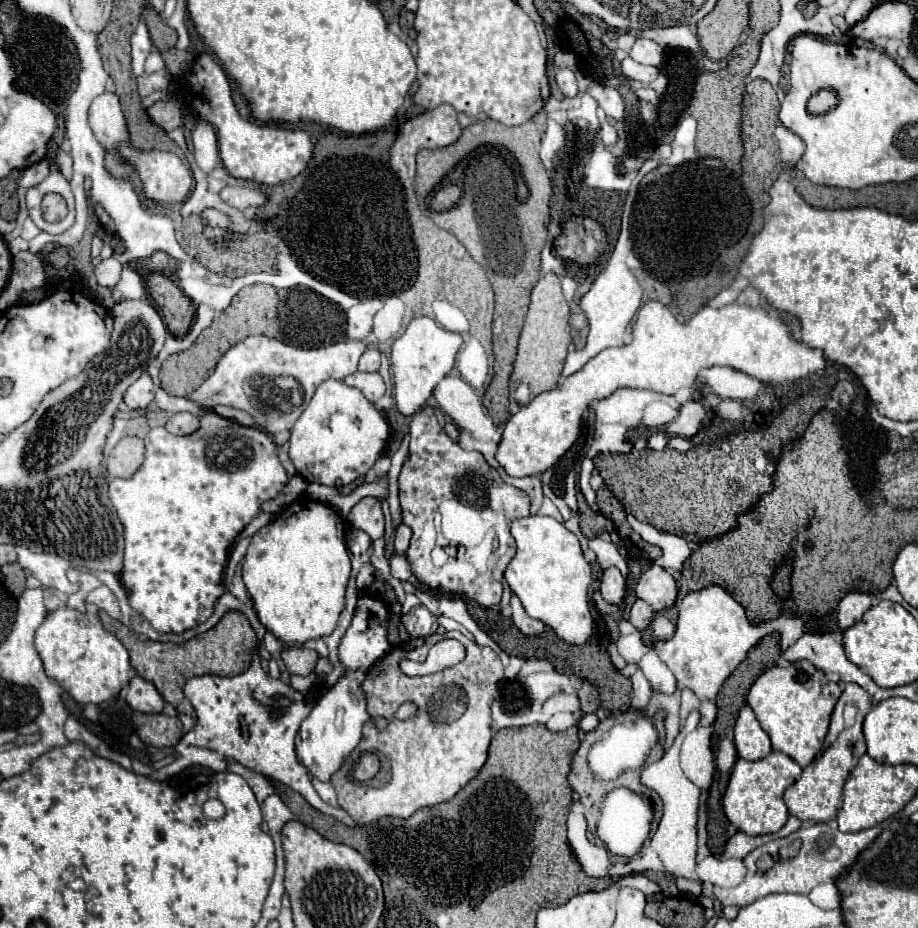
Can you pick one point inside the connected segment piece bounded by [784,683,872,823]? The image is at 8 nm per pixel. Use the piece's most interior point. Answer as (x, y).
(816, 795)

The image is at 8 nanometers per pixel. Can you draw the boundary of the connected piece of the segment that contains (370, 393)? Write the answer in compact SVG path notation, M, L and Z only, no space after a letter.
M356 371L352 375L348 375L344 379L346 385L350 387L356 387L364 393L364 397L370 401L370 403L376 403L382 395L384 395L384 381L378 373L362 373L362 371Z

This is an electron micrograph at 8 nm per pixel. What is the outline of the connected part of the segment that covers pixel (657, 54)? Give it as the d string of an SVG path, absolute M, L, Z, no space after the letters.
M638 37L632 51L630 51L630 57L642 65L654 65L658 67L662 63L662 47L658 43L654 43L652 39L642 39Z

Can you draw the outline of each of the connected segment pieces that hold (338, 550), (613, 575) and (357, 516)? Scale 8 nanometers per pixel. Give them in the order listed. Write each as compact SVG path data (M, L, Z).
M312 499L294 501L252 537L242 563L242 577L260 623L278 641L302 645L334 631L350 579L344 537L344 519Z
M612 567L612 569L604 571L602 583L600 583L600 593L602 593L602 597L604 597L606 603L610 603L610 605L620 605L622 599L624 599L624 593L626 593L624 587L626 587L626 581L624 581L624 577L620 575L618 569Z
M364 499L364 503L358 503L352 509L350 523L354 527L362 529L364 533L368 533L372 541L376 541L384 535L384 515L382 515L382 509L376 503L376 499Z

